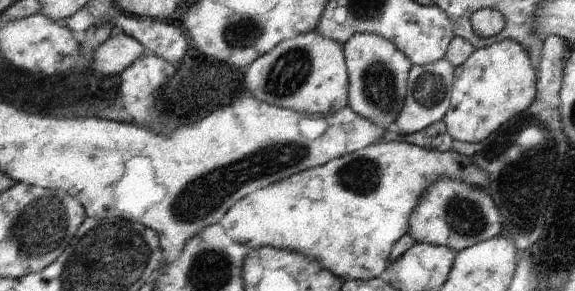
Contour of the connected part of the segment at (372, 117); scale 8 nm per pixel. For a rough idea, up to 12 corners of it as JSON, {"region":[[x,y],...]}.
{"region":[[391,41],[343,45],[354,113],[391,129],[412,61]]}

